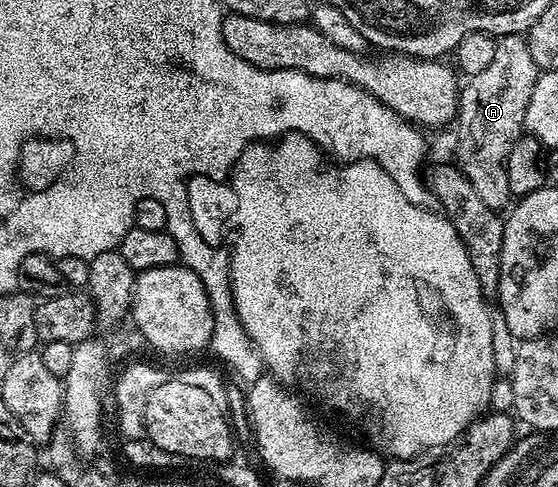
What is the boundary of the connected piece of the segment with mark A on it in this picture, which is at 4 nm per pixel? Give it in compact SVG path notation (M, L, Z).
M523 34L501 35L496 41L494 61L490 61L490 66L482 69L482 73L471 76L465 82L468 84L460 87L460 128L456 131L454 162L466 181L474 185L474 193L478 193L491 211L497 213L503 212L509 206L508 199L513 198L506 181L504 163L524 131L526 105L530 105L530 93L534 93L537 74L538 68L530 57L527 38Z

